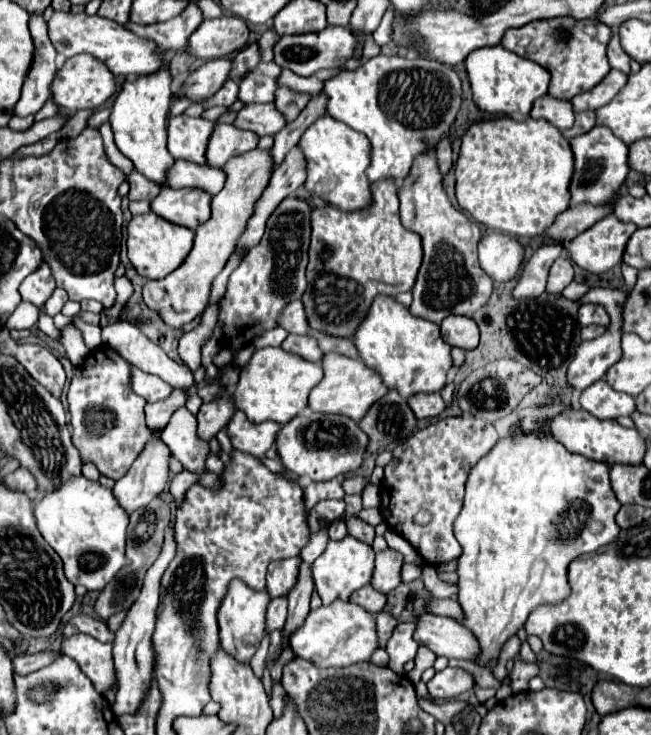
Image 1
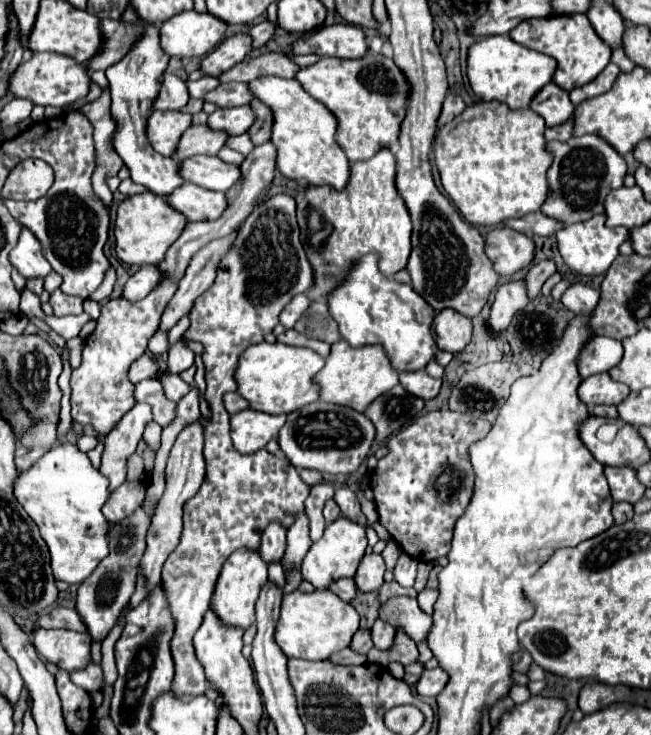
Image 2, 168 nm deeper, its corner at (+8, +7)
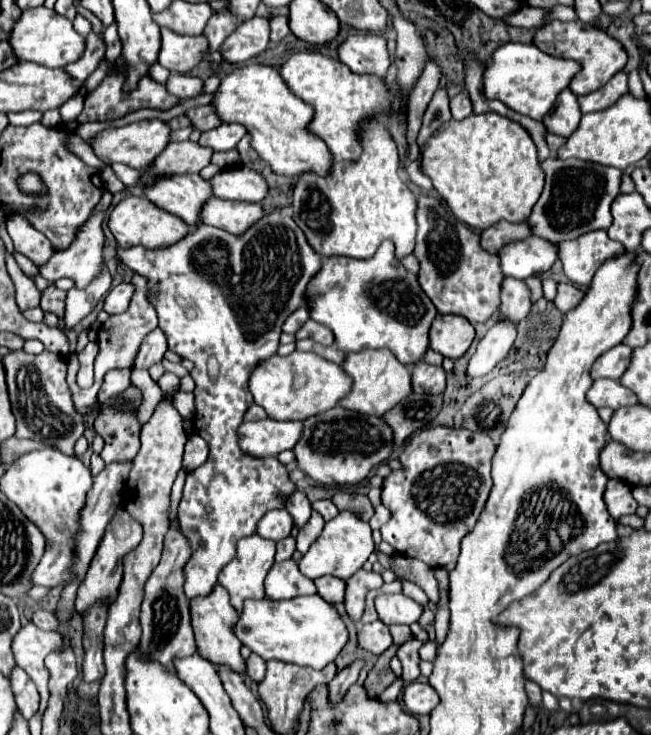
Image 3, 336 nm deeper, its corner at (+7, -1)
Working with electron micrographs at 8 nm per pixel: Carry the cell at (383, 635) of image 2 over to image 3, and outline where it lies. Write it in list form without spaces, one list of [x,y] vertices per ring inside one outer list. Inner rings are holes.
[[[381,620],[357,626],[357,646],[361,650],[379,656],[391,644],[393,644],[393,640],[391,640],[391,634],[389,634],[389,626],[385,626]]]

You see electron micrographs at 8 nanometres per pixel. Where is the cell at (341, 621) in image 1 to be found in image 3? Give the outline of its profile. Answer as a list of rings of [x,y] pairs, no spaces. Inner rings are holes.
[[[319,594],[297,596],[291,600],[247,600],[233,628],[235,636],[263,660],[281,660],[315,670],[333,662],[347,642],[347,628]]]

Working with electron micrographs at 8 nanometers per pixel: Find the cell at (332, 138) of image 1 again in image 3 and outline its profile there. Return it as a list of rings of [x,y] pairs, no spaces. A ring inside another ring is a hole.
[[[247,64],[243,68],[233,70],[221,84],[217,86],[211,106],[221,122],[237,122],[243,124],[251,136],[251,148],[265,160],[277,174],[283,176],[299,176],[305,170],[313,170],[317,174],[327,174],[333,156],[325,150],[321,138],[313,138],[313,134],[305,134],[305,126],[309,118],[313,118],[313,110],[305,106],[299,98],[289,94],[285,82],[275,68],[263,64]]]

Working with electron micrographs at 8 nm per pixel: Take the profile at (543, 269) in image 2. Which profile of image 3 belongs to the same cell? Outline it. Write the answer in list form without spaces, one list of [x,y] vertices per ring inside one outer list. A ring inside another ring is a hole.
[[[503,278],[501,282],[501,320],[519,324],[531,310],[531,292],[525,282],[517,278]]]

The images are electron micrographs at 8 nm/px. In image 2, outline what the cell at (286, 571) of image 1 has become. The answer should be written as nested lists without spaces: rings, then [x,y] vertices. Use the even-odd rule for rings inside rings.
[[[272,524],[264,530],[264,538],[260,544],[260,556],[266,564],[280,562],[284,556],[284,546],[286,546],[286,530],[278,524]]]

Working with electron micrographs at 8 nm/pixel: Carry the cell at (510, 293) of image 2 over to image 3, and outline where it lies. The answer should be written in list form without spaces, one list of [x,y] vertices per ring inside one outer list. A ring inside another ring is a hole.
[[[497,322],[477,344],[477,350],[467,366],[467,374],[471,378],[487,376],[507,356],[513,346],[515,334],[517,326],[505,326],[505,322]]]

